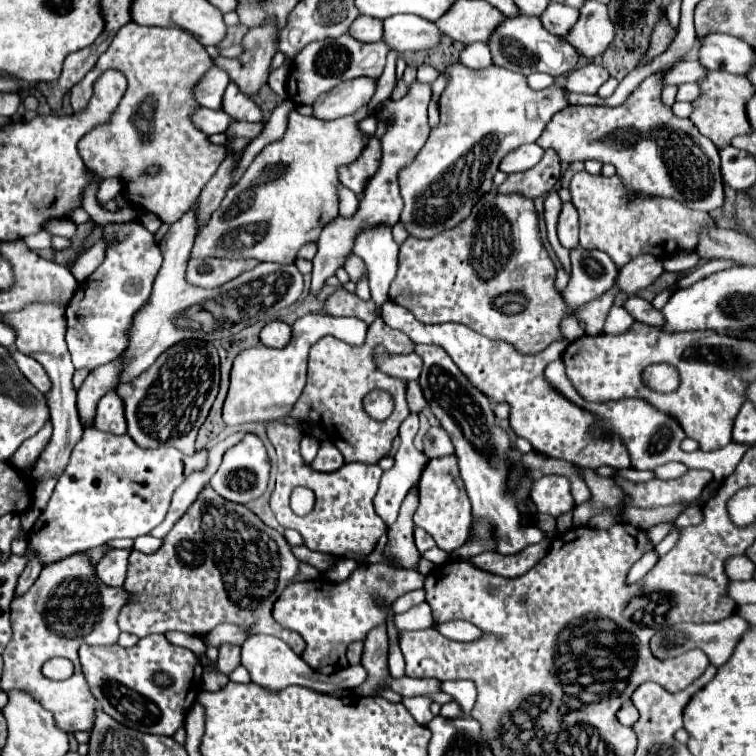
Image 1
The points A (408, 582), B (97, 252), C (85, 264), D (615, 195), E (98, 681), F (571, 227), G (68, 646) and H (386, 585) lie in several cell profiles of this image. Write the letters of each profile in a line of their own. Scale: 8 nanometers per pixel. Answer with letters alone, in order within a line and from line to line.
A H
B C
D
E
F
G

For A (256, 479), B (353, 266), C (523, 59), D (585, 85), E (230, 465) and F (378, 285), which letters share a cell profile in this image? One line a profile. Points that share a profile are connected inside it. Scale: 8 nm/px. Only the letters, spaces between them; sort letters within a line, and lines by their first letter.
A E
B
C
D
F

